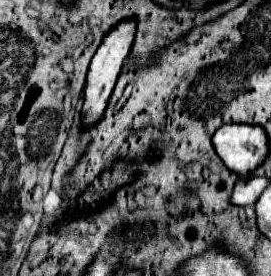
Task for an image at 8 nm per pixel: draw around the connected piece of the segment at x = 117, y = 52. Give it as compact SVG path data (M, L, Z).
M125 18L121 22L117 22L105 36L101 46L97 48L91 66L89 66L89 74L87 74L87 86L85 86L85 104L81 110L81 120L85 126L91 126L97 118L101 118L101 114L105 112L105 102L109 100L109 94L113 92L113 86L117 82L117 76L121 72L121 66L125 62L125 58L131 52L133 46L133 38L135 38L135 30L137 30L137 20L135 18Z

